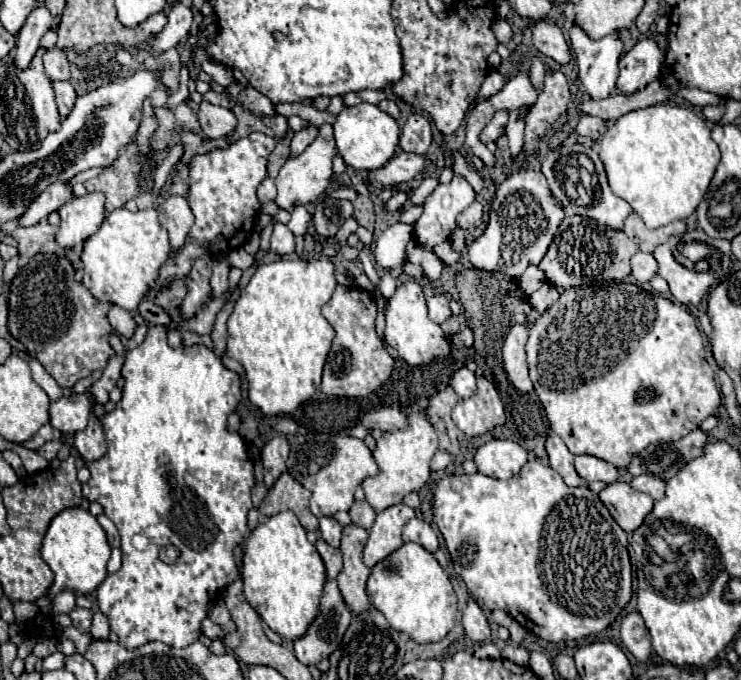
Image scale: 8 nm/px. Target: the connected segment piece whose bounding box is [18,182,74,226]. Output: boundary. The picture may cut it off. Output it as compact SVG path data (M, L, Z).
M54 182L54 186L48 186L26 210L26 214L18 220L20 226L34 226L42 218L46 218L50 212L62 208L66 202L74 198L72 186L68 182Z

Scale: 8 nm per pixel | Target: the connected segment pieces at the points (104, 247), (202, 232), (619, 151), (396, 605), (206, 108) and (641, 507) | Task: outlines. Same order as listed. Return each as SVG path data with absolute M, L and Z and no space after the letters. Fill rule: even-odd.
M118 208L106 214L98 232L94 232L84 242L84 252L80 258L84 264L82 282L94 294L94 298L102 302L112 302L128 310L138 325L147 324L137 312L138 304L156 286L158 272L170 258L168 232L160 226L156 208L138 212L128 212L126 208Z
M254 132L224 150L214 150L192 160L188 204L196 216L196 222L190 230L190 238L210 242L212 254L226 254L242 248L250 238L262 208L256 198L256 188L268 176L266 164L274 144L274 138ZM224 238L232 238L232 244L222 244Z
M654 104L620 116L608 128L600 142L600 160L604 162L612 192L626 200L650 230L656 230L674 220L686 220L698 208L720 162L720 150L710 136L710 124L692 110L674 104Z
M404 544L372 568L366 584L366 594L376 610L394 626L394 630L408 634L418 644L442 640L456 622L456 594L450 578L436 562L434 554L418 544Z
M202 102L200 104L200 112L198 112L198 122L202 132L208 138L226 138L232 136L236 130L236 116L232 114L232 110L222 108L222 106L214 106L210 102Z
M626 482L608 484L600 492L600 500L610 510L618 526L628 534L632 534L638 526L642 526L644 518L650 514L654 506L654 500L648 494L634 490Z

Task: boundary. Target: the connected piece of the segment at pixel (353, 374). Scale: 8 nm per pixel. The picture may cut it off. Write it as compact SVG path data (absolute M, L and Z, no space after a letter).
M338 284L334 296L322 308L322 314L334 328L336 336L332 340L332 350L330 350L326 366L324 366L320 390L328 396L350 396L350 398L360 398L360 396L372 394L394 372L394 360L384 350L380 338L374 332L374 322L376 322L376 314L378 314L374 296L358 286L340 286Z

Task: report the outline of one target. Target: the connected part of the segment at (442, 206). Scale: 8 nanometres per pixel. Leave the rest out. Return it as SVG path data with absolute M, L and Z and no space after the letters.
M454 176L448 184L438 184L436 190L426 198L424 212L416 222L416 242L426 250L432 250L440 242L448 242L456 230L456 216L474 202L476 194L472 186Z

